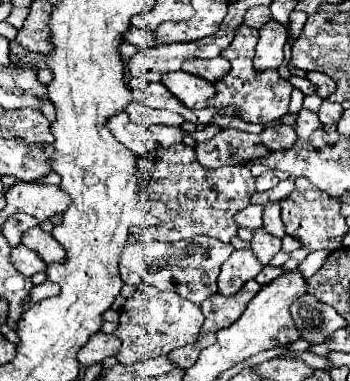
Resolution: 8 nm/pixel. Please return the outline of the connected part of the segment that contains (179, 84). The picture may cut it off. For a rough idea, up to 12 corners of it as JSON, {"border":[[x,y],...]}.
{"border":[[182,70],[160,82],[188,108],[206,108],[212,82]]}

